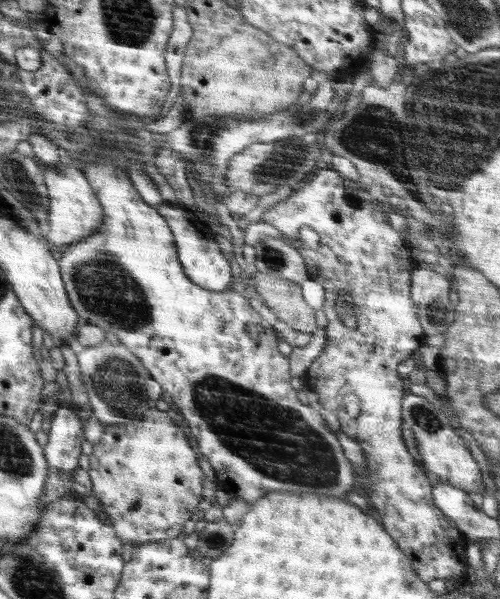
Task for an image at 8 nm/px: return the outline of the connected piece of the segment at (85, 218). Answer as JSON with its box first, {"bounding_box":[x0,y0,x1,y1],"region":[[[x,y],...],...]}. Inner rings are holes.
{"bounding_box":[42,160,104,252],"region":[[[59,160],[51,167],[43,166],[42,170],[48,190],[49,229],[46,237],[51,245],[56,245],[56,250],[62,252],[68,247],[66,244],[76,243],[100,228],[104,218],[103,206],[86,176],[70,163]]]}

